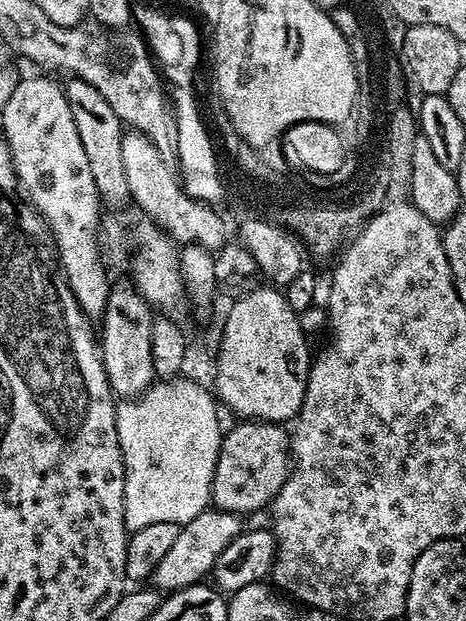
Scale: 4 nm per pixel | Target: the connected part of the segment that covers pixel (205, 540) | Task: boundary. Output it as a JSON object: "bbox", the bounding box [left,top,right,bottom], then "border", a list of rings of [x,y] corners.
{"bbox":[151,510,243,594],"border":[[[206,510],[199,513],[191,522],[181,525],[179,539],[171,545],[171,550],[155,566],[151,577],[152,587],[168,594],[176,592],[179,588],[190,588],[193,584],[200,584],[214,571],[216,559],[223,550],[230,546],[235,538],[243,531],[242,517],[233,512],[218,512]]]}

